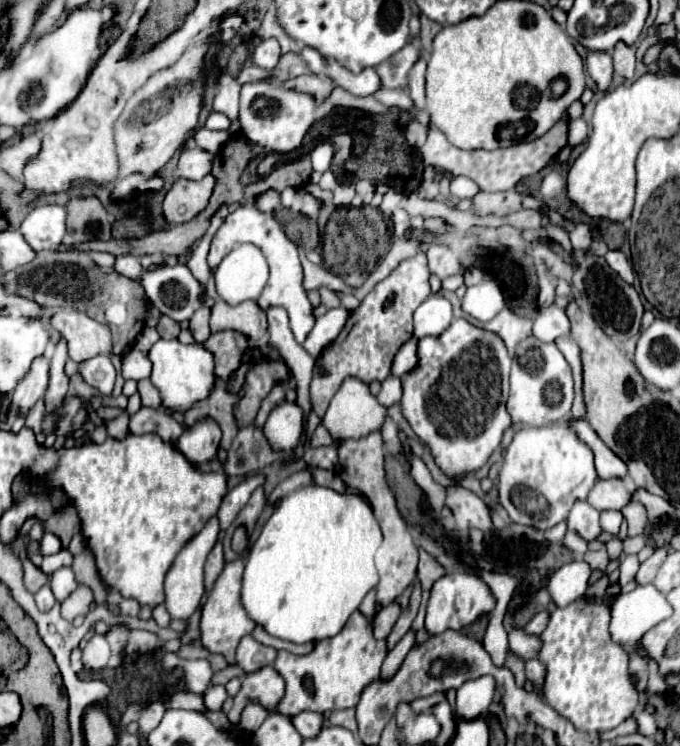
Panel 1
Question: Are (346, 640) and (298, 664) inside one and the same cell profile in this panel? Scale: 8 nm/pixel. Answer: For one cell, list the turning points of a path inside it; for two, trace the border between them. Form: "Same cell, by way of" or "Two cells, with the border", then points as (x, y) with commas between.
Same cell, by way of (324, 665)

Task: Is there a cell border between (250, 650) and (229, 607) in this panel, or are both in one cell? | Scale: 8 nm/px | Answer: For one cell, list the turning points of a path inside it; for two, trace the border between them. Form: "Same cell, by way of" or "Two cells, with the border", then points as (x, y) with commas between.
Two cells, with the border (236, 662), (236, 652), (239, 643), (243, 640), (243, 637), (246, 637), (247, 635), (251, 634)

